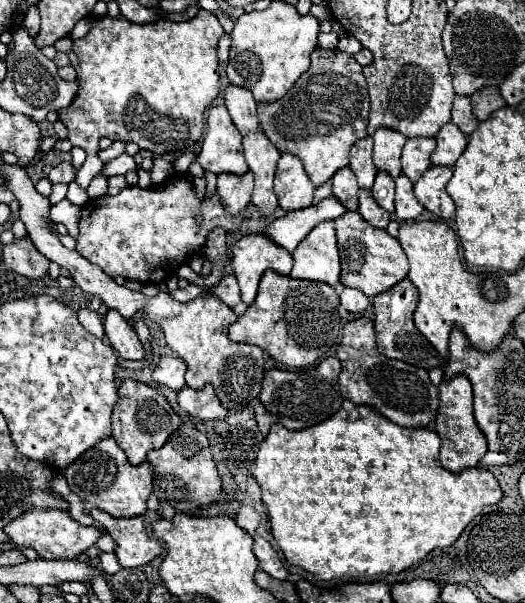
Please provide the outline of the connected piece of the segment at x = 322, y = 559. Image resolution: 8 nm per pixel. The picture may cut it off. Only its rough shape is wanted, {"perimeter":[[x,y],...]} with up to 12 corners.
{"perimeter":[[344,401],[250,473],[290,565],[400,573],[502,499]]}

